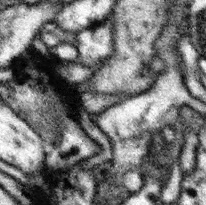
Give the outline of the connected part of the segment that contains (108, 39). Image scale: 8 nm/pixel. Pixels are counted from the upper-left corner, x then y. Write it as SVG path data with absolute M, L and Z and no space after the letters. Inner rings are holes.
M107 17L93 28L77 33L79 63L91 67L93 63L103 60L114 53L114 19Z

